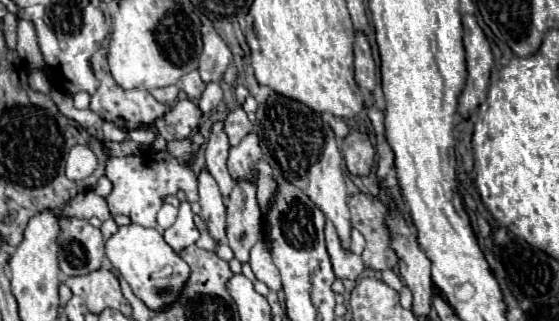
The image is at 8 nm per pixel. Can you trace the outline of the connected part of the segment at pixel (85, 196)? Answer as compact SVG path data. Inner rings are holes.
M86 191L86 193L76 195L64 207L64 215L72 215L72 217L80 217L80 219L98 217L100 221L110 219L110 211L108 211L106 199L104 197L98 197L94 191Z

